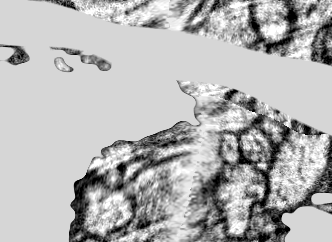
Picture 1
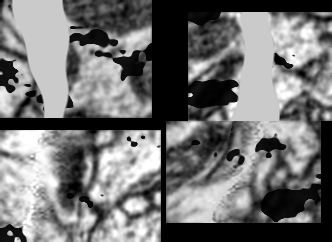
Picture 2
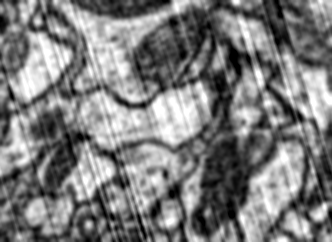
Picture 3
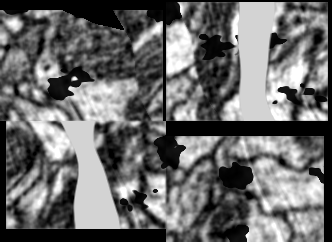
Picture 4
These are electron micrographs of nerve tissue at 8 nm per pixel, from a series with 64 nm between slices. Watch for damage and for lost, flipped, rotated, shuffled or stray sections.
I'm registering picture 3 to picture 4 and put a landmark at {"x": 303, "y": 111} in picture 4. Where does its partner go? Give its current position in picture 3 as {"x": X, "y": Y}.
{"x": 294, "y": 225}

